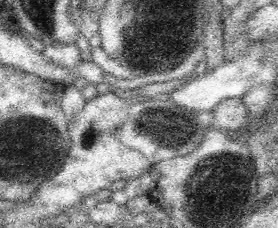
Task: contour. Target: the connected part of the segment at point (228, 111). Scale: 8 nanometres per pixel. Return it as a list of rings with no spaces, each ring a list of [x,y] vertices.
[[[241,99],[221,100],[220,104],[212,111],[212,123],[219,130],[246,132],[249,126],[247,106]]]

